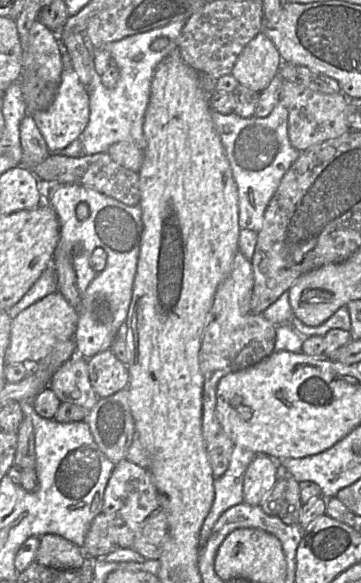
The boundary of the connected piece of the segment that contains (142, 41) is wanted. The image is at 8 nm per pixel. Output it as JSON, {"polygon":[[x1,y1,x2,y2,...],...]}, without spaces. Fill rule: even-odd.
{"polygon":[[187,20,173,22,160,28,127,36,118,41,108,42,102,46,109,52,119,70,118,81,112,88,107,88,102,84,100,75,94,68,96,48,86,36,86,32,81,33,89,52,89,71,91,74,91,82,88,87,89,121,79,136,83,154,107,152,112,144,120,141,133,142,142,150,146,148,147,142,143,132,143,123,149,103,152,78,161,61,178,49,177,38,186,22],[160,37,168,38,169,44,162,50,153,50,151,48,152,42]]}

